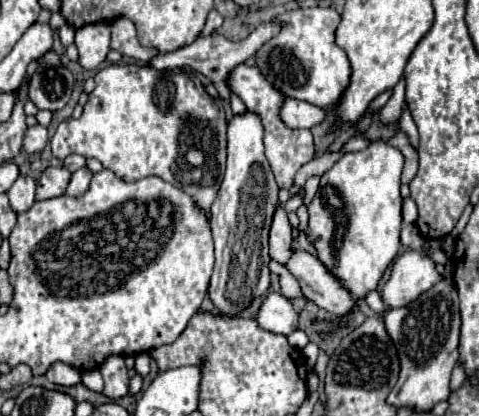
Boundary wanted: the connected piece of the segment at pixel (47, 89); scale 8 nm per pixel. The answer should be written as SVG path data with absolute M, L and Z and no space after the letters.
M50 50L38 58L38 68L30 78L28 98L40 110L60 110L68 104L74 88L74 74L62 64L60 56Z

